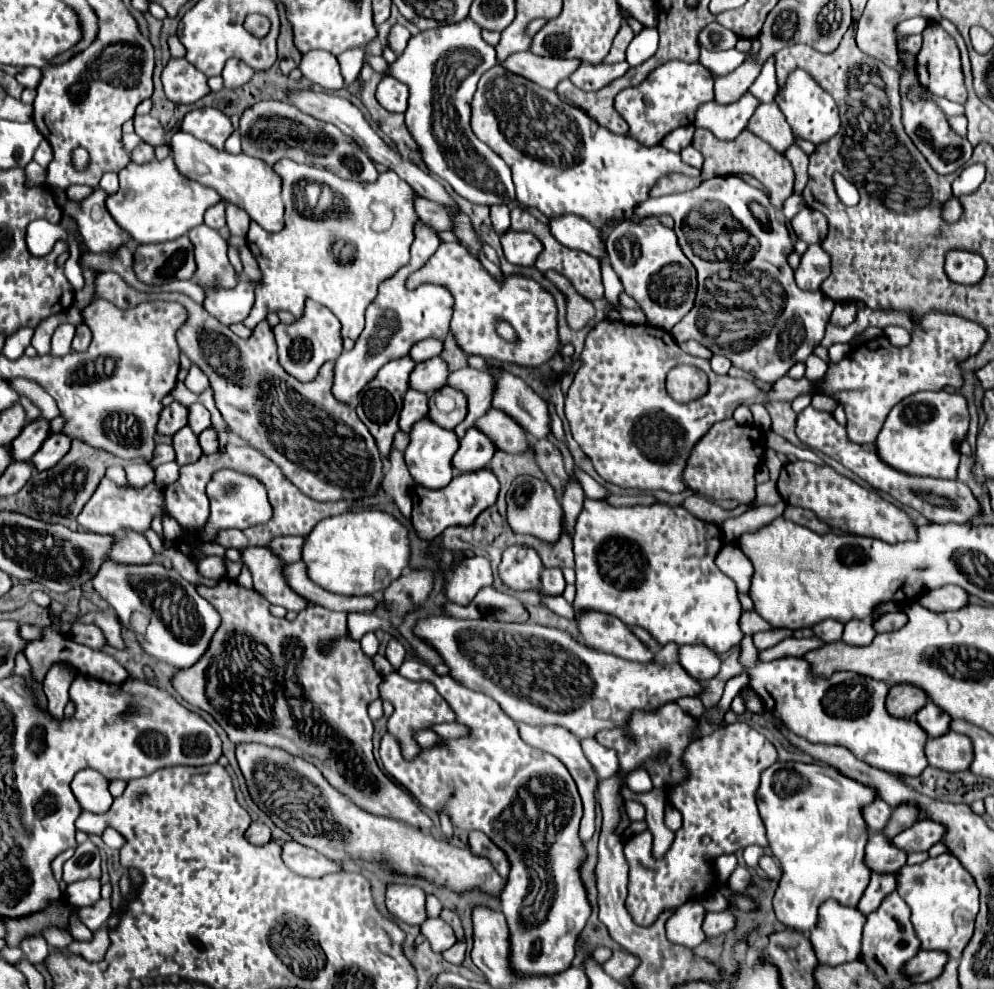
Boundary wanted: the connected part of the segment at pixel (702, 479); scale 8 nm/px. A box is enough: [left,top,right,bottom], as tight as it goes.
[682,419,762,503]

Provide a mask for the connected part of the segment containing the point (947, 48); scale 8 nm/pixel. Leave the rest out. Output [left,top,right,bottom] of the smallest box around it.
[917,23,966,103]

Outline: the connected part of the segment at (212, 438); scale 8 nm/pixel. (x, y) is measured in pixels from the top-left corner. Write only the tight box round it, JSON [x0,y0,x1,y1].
[198,427,218,455]

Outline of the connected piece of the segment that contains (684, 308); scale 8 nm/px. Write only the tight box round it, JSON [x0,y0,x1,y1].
[606,217,696,331]

